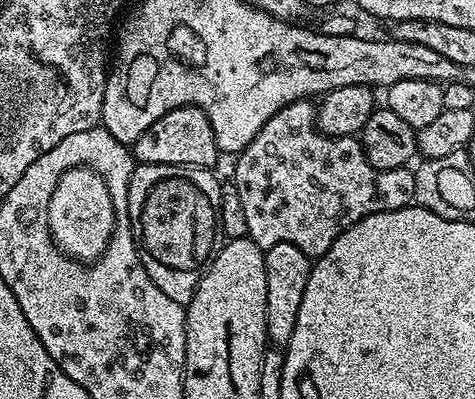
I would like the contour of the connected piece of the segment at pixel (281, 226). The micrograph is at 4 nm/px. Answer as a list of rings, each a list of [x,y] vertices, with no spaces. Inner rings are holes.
[[[305,99],[285,105],[285,109],[269,117],[257,137],[234,160],[233,182],[241,197],[241,209],[245,209],[247,238],[264,249],[288,243],[297,245],[301,253],[318,257],[324,255],[329,245],[333,245],[333,241],[357,221],[373,213],[385,213],[415,203],[415,172],[410,166],[392,171],[373,169],[358,138],[350,135],[324,137],[313,129],[316,110],[316,104]]]

